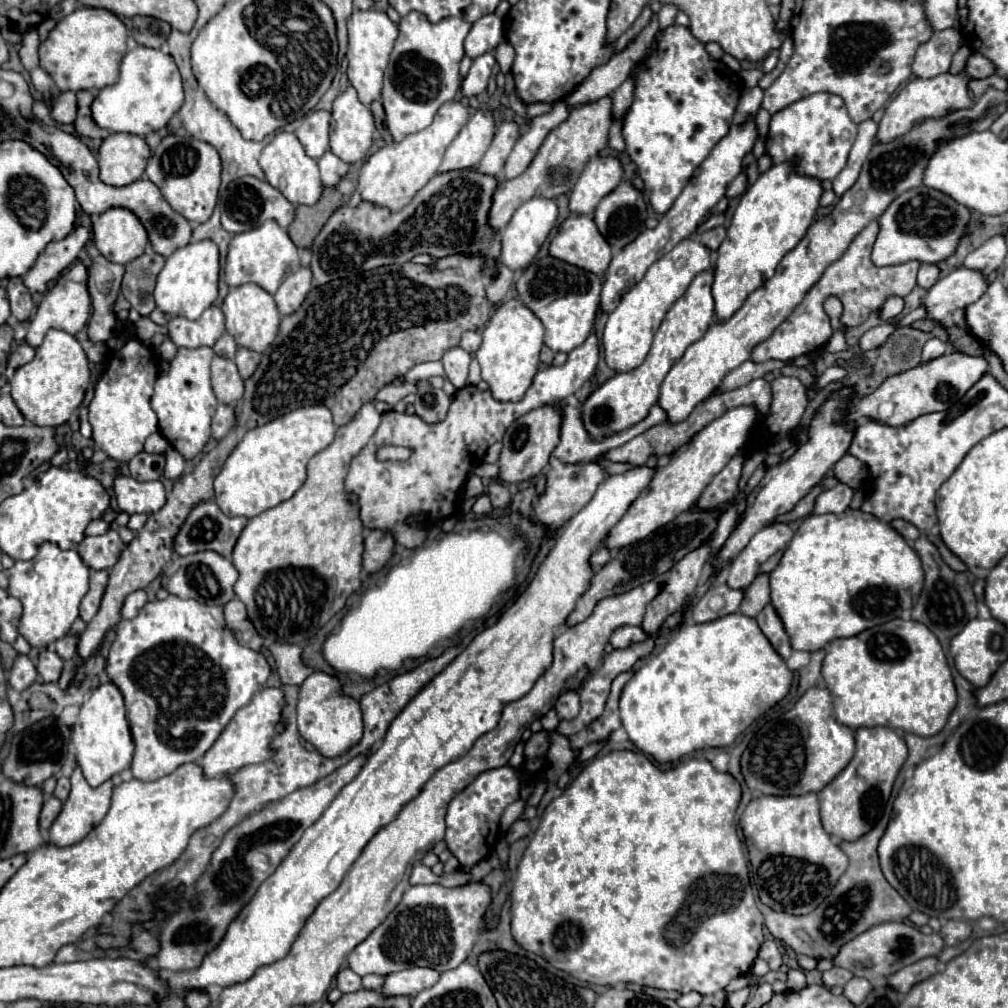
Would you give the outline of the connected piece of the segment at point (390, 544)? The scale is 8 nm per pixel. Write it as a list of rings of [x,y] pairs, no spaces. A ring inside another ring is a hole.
[[[371,529],[365,535],[365,553],[363,553],[363,569],[369,573],[379,571],[393,555],[395,539],[389,531]]]

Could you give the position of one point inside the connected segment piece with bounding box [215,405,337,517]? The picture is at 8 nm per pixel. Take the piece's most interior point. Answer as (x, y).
(268, 466)

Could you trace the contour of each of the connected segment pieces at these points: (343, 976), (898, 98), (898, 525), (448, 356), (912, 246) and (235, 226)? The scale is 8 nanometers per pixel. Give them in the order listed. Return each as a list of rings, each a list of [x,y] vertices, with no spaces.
[[[349,967],[341,969],[337,973],[337,987],[343,991],[343,993],[353,993],[353,991],[359,991],[361,989],[361,977],[357,973],[353,973]]]
[[[975,51],[969,55],[961,73],[941,73],[933,79],[919,79],[917,77],[917,79],[909,81],[885,107],[885,115],[883,115],[883,119],[879,123],[879,131],[877,131],[877,141],[883,141],[883,143],[893,141],[895,137],[905,135],[909,129],[913,129],[913,125],[917,121],[937,119],[949,111],[965,109],[965,107],[973,105],[973,101],[969,97],[969,81],[991,77],[991,75],[995,75],[995,71],[997,71],[995,65],[987,57],[983,57],[981,53]]]
[[[897,519],[897,521],[893,521],[891,525],[893,525],[893,527],[895,527],[895,529],[897,529],[897,531],[907,539],[907,541],[915,541],[915,539],[921,535],[921,533],[919,533],[919,529],[917,529],[915,525],[911,525],[909,521]]]
[[[453,347],[443,355],[443,367],[445,373],[449,377],[449,381],[461,389],[467,383],[467,371],[469,371],[469,363],[471,363],[471,355],[465,353],[465,349],[461,347]]]
[[[931,187],[909,189],[899,195],[879,217],[881,231],[875,241],[871,259],[877,267],[901,265],[907,261],[937,265],[955,253],[957,243],[965,235],[969,223],[971,211],[965,205],[953,201],[949,195]]]
[[[239,177],[233,181],[227,191],[221,195],[221,225],[229,233],[243,233],[249,229],[255,229],[263,225],[267,219],[275,219],[283,229],[293,221],[295,217],[295,205],[283,197],[281,191],[271,187],[267,181],[259,181],[257,177]]]

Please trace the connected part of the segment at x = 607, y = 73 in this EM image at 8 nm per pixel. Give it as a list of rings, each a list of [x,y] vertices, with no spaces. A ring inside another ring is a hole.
[[[653,15],[653,21],[635,39],[631,39],[621,53],[615,53],[605,65],[589,73],[589,77],[579,85],[579,89],[567,97],[567,105],[583,105],[597,101],[599,97],[611,95],[631,75],[631,71],[643,63],[657,31],[659,23],[657,15]]]

